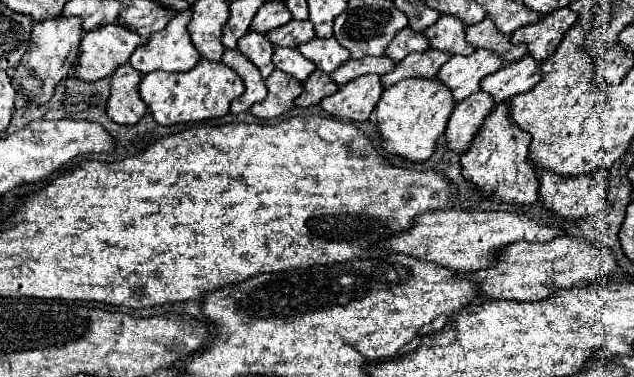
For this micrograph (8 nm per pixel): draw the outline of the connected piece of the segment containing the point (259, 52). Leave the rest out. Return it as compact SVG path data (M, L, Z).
M254 30L246 32L246 36L242 36L238 40L238 50L256 64L256 68L262 72L262 78L268 78L272 74L272 70L274 70L274 64L272 64L274 44L264 34L256 34Z

